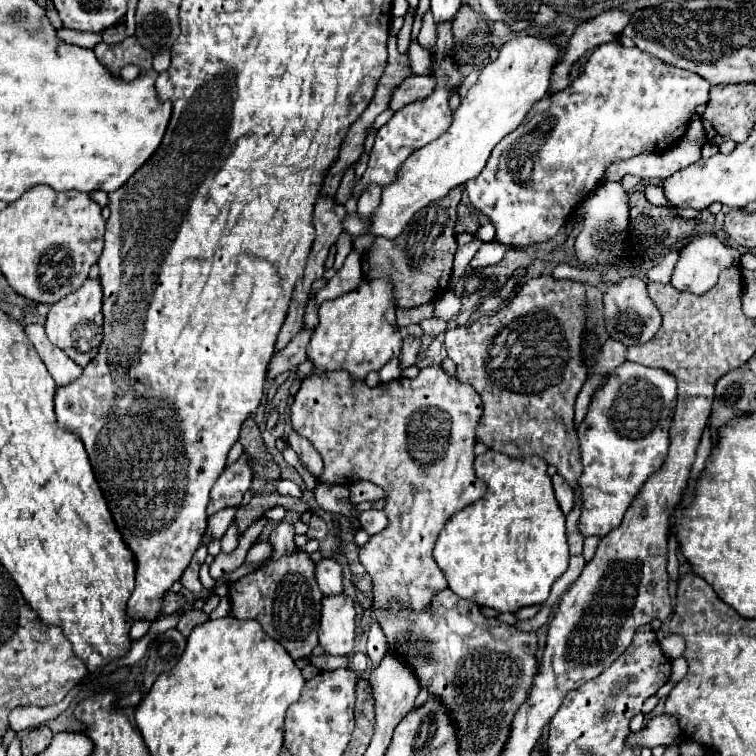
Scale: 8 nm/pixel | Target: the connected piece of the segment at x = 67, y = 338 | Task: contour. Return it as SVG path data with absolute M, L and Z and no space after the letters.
M86 280L78 292L50 306L46 318L46 336L54 346L64 350L68 358L84 368L98 354L102 342L102 324L102 284L100 280Z

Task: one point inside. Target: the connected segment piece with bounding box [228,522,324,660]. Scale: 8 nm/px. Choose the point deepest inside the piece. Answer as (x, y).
(283, 595)

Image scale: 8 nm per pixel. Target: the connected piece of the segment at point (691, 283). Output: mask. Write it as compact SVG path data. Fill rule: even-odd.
M710 232L696 234L680 252L680 260L672 274L672 286L680 292L692 292L700 296L700 294L706 294L718 282L718 276L732 266L740 266L740 252L736 248L722 244Z

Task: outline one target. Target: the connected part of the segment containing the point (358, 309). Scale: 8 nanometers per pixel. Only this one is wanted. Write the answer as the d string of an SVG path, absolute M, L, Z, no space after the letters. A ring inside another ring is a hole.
M364 280L354 292L322 302L320 322L308 344L308 360L314 368L320 368L322 374L346 370L356 382L366 380L370 372L380 372L380 368L396 358L402 348L394 308L390 280Z

